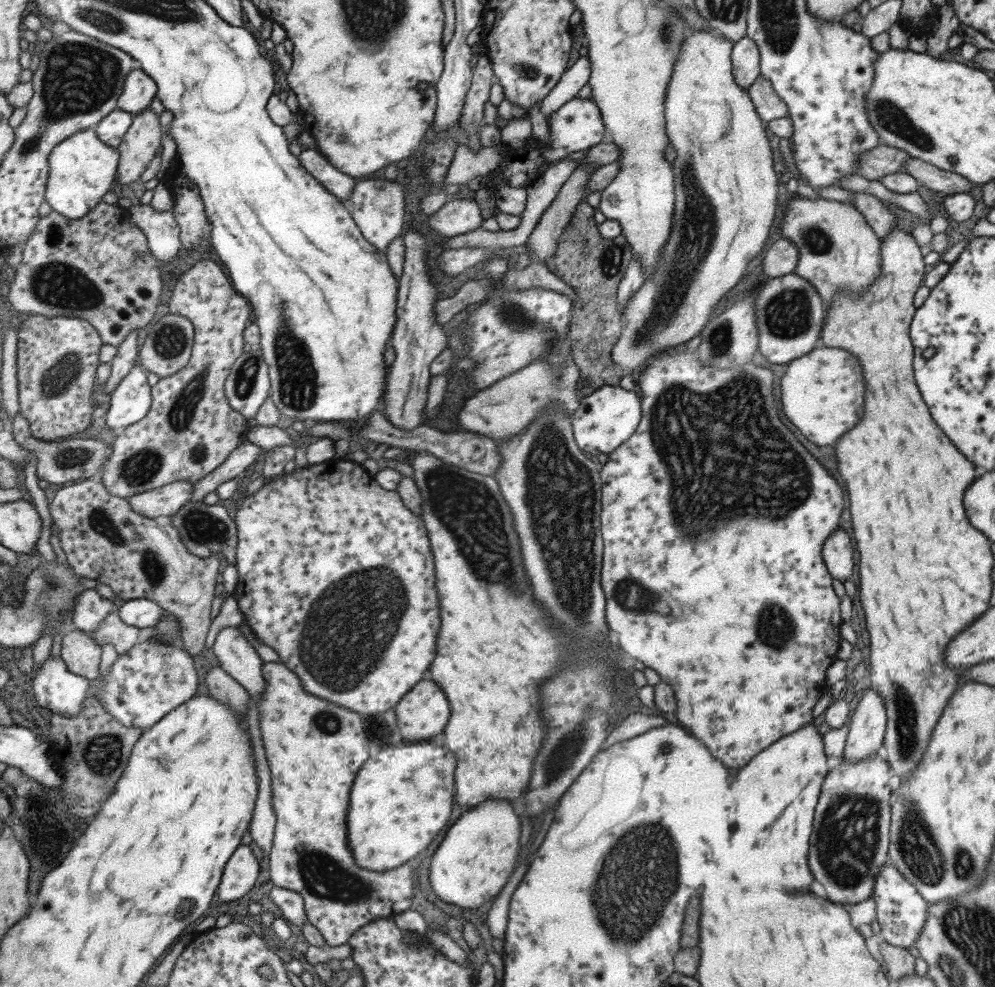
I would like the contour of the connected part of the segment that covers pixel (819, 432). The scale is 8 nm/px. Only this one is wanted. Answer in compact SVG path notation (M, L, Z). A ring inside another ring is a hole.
M817 346L808 354L787 363L779 378L779 402L787 420L817 446L833 444L861 416L863 380L859 362L847 351Z

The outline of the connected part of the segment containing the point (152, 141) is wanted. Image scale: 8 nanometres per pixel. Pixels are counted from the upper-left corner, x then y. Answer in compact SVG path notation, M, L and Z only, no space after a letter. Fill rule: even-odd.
M150 107L134 117L124 141L117 147L120 150L120 185L133 184L143 176L151 160L157 156L157 150L161 148L162 130L164 128L159 124L159 115Z

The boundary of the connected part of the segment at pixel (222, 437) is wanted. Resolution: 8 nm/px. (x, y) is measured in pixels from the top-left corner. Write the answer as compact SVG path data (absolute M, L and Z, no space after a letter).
M207 258L207 260L197 261L181 276L179 282L174 286L173 294L170 296L167 306L171 314L185 315L187 318L192 320L192 323L196 327L196 342L192 350L192 361L177 374L160 379L152 387L153 406L149 411L148 416L145 417L143 421L139 421L135 425L128 426L128 428L114 440L112 456L109 457L107 462L105 462L104 474L100 480L103 481L104 485L108 487L109 492L112 492L112 494L117 497L127 499L129 497L136 497L139 494L149 492L149 490L155 490L156 488L183 480L195 483L199 482L202 478L207 477L208 474L211 474L214 470L219 469L221 465L224 465L225 462L228 461L231 453L247 438L248 430L250 429L247 425L247 418L244 417L244 414L241 414L241 411L235 410L230 405L228 395L226 394L226 382L228 381L228 376L232 373L236 362L243 354L245 354L246 340L244 332L248 327L247 324L251 324L252 310L252 305L250 302L247 302L247 297L245 295L241 295L240 292L235 290L234 284L231 284L231 280L229 280L229 276L225 274L225 270L223 270L217 262L213 262L211 258Z

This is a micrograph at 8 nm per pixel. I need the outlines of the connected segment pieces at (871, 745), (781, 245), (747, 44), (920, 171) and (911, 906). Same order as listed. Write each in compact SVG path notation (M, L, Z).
M867 689L849 719L842 758L855 763L876 754L882 745L885 728L883 699L873 689Z
M781 237L765 250L760 267L767 277L781 277L794 272L797 258L797 247Z
M744 36L732 43L730 63L733 80L741 88L749 88L759 75L758 48L751 38Z
M915 157L907 159L902 164L902 170L912 176L918 184L935 192L942 192L944 195L960 192L972 195L971 188L976 185L961 177L959 173L937 169Z
M885 864L879 869L874 878L870 898L875 903L876 920L880 934L890 945L901 948L911 948L927 916L928 902L917 892L917 889L899 874L899 871Z

